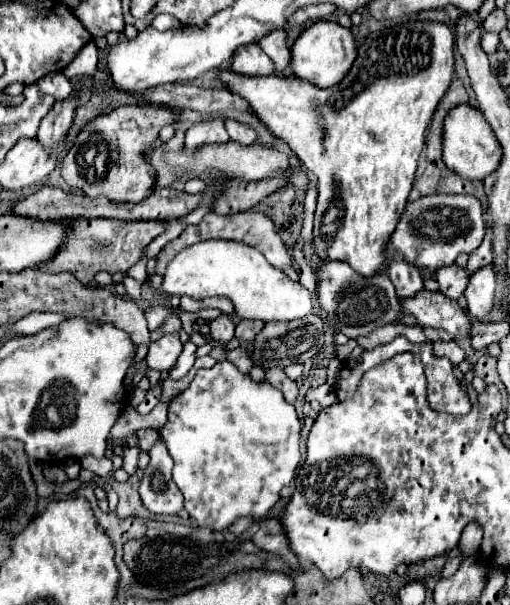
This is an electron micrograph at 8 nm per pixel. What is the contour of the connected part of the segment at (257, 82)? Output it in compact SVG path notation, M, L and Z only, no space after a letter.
M410 19L406 23L398 23L394 27L382 29L382 31L374 31L370 33L364 43L358 49L358 57L350 69L350 73L334 87L328 89L320 89L316 85L312 85L310 81L304 81L300 77L286 77L286 75L262 75L262 77L248 77L248 75L240 75L232 69L220 69L218 71L218 79L234 93L240 95L248 101L250 109L254 111L254 115L258 117L258 121L268 127L278 139L286 141L292 149L292 153L302 161L302 165L306 167L306 171L312 171L318 179L318 207L316 207L316 221L314 221L314 247L316 247L316 255L320 257L328 257L328 259L342 259L348 261L352 265L352 269L356 269L358 273L364 273L364 277L372 277L372 273L378 273L382 263L384 263L384 247L388 243L388 237L392 235L392 229L396 227L406 201L408 201L408 193L414 185L414 177L416 177L416 167L418 167L418 157L422 153L424 147L424 137L426 137L426 129L428 123L432 119L432 113L438 105L438 101L444 97L444 93L448 91L450 83L452 83L452 75L454 75L454 35L450 31L450 27L446 23L436 23L436 21L420 21L420 19Z

